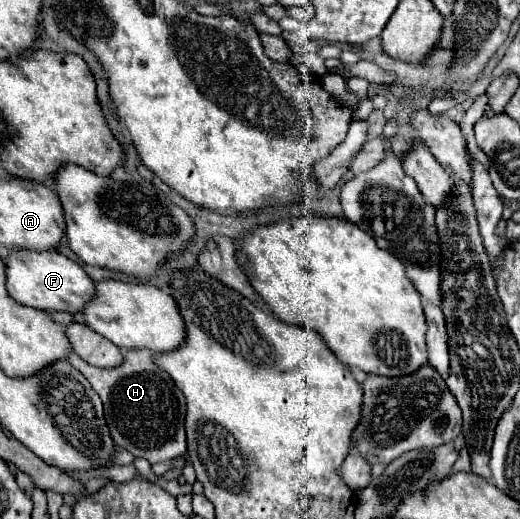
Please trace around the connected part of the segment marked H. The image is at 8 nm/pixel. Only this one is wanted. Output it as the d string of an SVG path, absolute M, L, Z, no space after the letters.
M128 350L124 364L116 368L98 368L70 352L68 361L80 370L104 402L104 416L110 434L118 448L128 450L132 456L142 456L150 464L168 462L174 456L186 454L186 400L176 388L174 380L154 362L150 350Z

